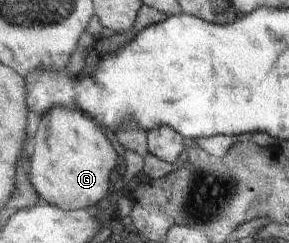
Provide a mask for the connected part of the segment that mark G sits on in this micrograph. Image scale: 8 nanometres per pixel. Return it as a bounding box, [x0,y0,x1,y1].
[31,106,117,210]

